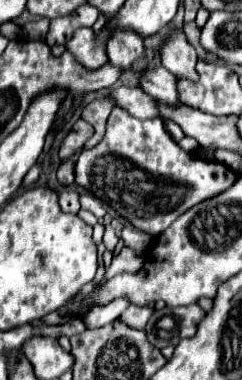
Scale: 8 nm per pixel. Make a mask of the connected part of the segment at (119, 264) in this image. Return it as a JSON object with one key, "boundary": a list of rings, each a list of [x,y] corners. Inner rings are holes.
{"boundary":[[[125,246],[125,248],[113,258],[109,270],[105,272],[105,278],[113,278],[115,272],[125,272],[125,270],[127,270],[127,272],[139,272],[139,270],[141,270],[141,264],[143,264],[143,256]]]}

